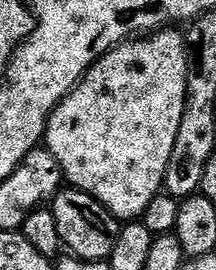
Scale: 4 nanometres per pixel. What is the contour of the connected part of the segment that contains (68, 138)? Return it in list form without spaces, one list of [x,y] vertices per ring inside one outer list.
[[[161,29],[145,34],[143,37],[133,38],[107,51],[103,57],[95,63],[87,73],[81,77],[74,90],[52,110],[48,119],[48,125],[44,129],[43,146],[58,161],[60,172],[65,180],[77,191],[85,191],[87,195],[93,195],[110,214],[115,215],[121,221],[136,221],[141,218],[150,201],[156,195],[161,194],[165,186],[167,169],[170,165],[171,154],[174,153],[175,139],[178,137],[179,126],[182,125],[182,113],[186,105],[186,93],[188,92],[188,46],[184,44],[184,35],[176,32],[176,29]]]

